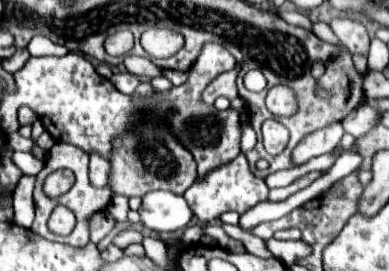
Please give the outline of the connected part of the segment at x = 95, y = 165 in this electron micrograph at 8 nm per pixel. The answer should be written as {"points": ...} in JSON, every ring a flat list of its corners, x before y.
{"points":[[90,155,90,181,96,187,108,187,110,183,110,163,100,157]]}

